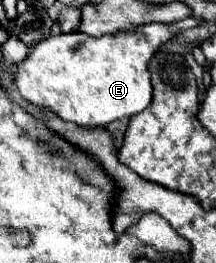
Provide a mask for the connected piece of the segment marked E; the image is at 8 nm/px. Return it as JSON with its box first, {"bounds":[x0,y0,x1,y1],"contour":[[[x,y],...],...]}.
{"bounds":[16,17,200,127],"contour":[[[188,17],[180,23],[160,23],[160,25],[146,25],[146,27],[136,27],[133,31],[120,31],[116,34],[102,35],[100,39],[94,39],[84,33],[60,33],[52,35],[44,41],[40,41],[32,53],[18,65],[16,71],[16,87],[22,99],[36,107],[46,107],[52,113],[56,113],[62,121],[74,123],[78,127],[104,127],[116,119],[122,117],[132,117],[140,111],[144,111],[150,105],[152,99],[152,83],[150,83],[150,73],[148,73],[148,61],[154,55],[154,51],[166,43],[170,37],[174,37],[182,29],[192,29],[198,27],[200,19]]]}

